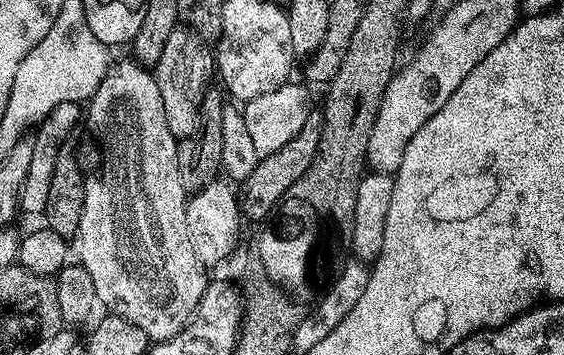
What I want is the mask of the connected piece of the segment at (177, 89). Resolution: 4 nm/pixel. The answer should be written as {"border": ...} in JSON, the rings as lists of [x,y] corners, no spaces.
{"border":[[[179,23],[164,42],[164,51],[160,51],[158,64],[152,72],[160,87],[160,100],[164,103],[164,119],[168,119],[168,131],[175,139],[192,135],[196,131],[200,115],[200,103],[204,99],[208,82],[216,73],[216,57],[206,46],[206,41],[199,30],[186,23]]]}

